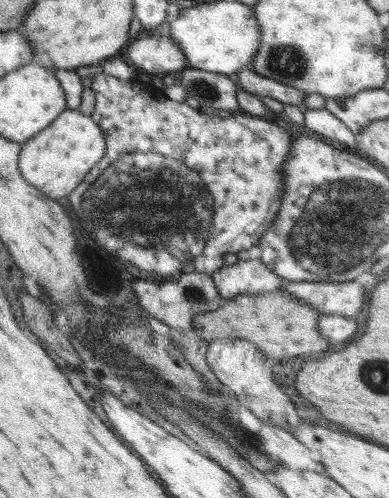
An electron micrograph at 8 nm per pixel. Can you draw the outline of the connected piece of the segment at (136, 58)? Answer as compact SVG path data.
M169 32L144 33L126 47L129 64L150 76L177 74L190 68Z

